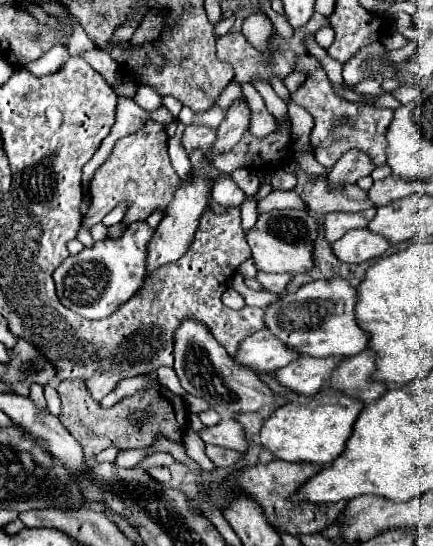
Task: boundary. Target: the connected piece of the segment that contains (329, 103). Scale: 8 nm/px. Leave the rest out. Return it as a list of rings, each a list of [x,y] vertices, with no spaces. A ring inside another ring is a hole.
[[[301,56],[297,60],[297,70],[303,70],[307,72],[307,80],[305,84],[301,84],[301,88],[297,88],[297,92],[291,94],[291,98],[301,104],[315,120],[315,126],[311,130],[311,144],[317,146],[315,150],[315,160],[319,164],[323,164],[325,168],[331,168],[333,166],[333,156],[341,156],[345,150],[349,148],[359,148],[363,152],[367,152],[375,166],[381,166],[385,164],[385,150],[387,150],[387,140],[385,140],[385,132],[393,120],[393,110],[387,110],[387,108],[381,108],[381,110],[375,110],[373,104],[375,104],[375,98],[371,96],[371,102],[367,104],[353,104],[353,102],[347,102],[343,98],[339,98],[325,74],[325,70],[321,68],[321,64],[313,58],[313,56]],[[347,132],[349,132],[349,146],[347,146]],[[335,136],[341,136],[343,138],[343,146],[337,146],[335,142]]]

